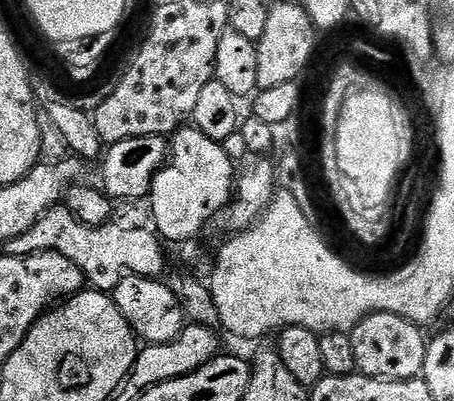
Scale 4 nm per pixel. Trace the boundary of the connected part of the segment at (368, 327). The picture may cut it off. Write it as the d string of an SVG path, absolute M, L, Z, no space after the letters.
M369 314L355 324L349 331L352 348L356 355L357 373L367 374L370 378L388 380L408 380L417 378L424 368L424 356L428 338L423 327L395 314Z

